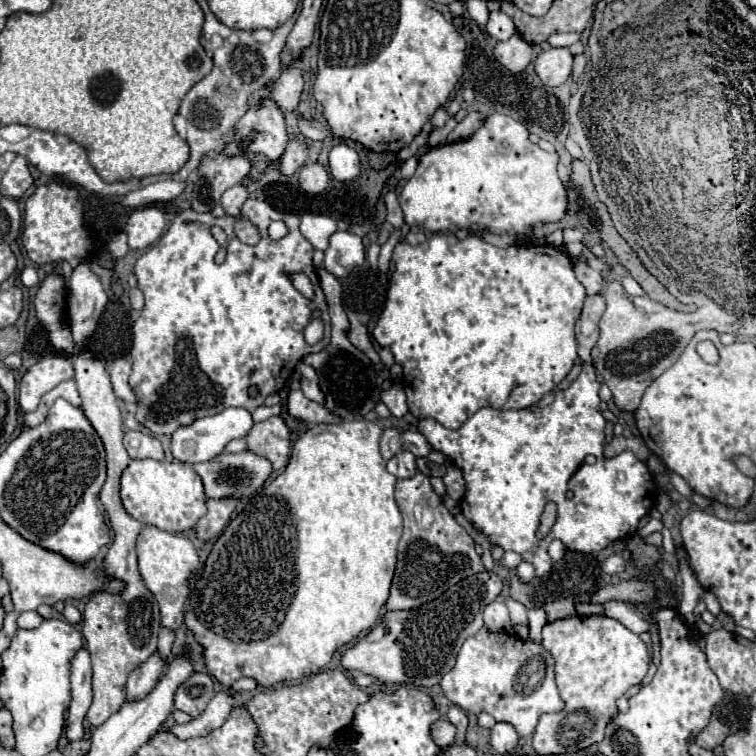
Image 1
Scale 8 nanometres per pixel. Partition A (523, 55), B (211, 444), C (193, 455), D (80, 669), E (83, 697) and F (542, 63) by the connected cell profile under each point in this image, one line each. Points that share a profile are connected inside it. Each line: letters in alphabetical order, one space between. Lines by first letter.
A
B C
D E
F

